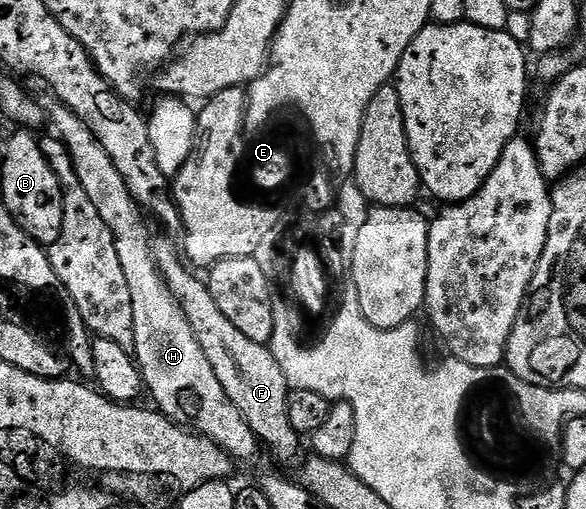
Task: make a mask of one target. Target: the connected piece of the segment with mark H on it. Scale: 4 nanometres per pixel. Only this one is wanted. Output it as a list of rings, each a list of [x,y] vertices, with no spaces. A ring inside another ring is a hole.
[[[44,94],[39,101],[47,123],[52,123],[51,131],[60,137],[60,143],[66,146],[74,162],[82,190],[86,190],[102,222],[106,222],[106,226],[110,226],[110,234],[114,234],[118,262],[122,262],[122,274],[126,274],[126,282],[130,286],[130,302],[134,310],[134,355],[147,395],[156,399],[155,407],[175,424],[205,436],[228,453],[233,461],[254,459],[258,449],[254,430],[250,430],[238,406],[226,398],[222,382],[218,382],[206,353],[202,346],[198,346],[198,338],[194,338],[194,330],[190,330],[190,322],[186,322],[186,314],[182,314],[182,306],[178,306],[174,294],[170,294],[162,278],[152,249],[154,235],[144,221],[144,209],[137,204],[130,190],[126,190],[122,174],[118,174],[114,162],[110,162],[110,154],[102,150],[102,142],[90,134],[86,122],[82,122],[82,118],[70,111],[57,96]]]

